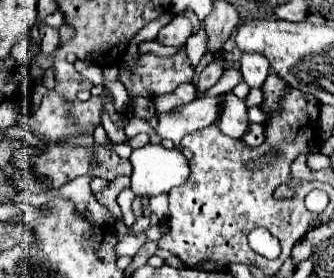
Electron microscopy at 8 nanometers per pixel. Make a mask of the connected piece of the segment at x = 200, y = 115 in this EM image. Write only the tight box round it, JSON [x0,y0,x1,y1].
[154,96,220,144]

